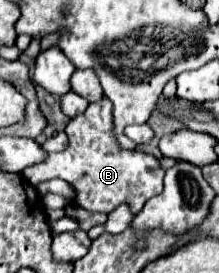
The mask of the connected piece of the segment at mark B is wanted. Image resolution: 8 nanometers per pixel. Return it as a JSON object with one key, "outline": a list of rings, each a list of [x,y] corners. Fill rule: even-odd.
{"outline":[[[102,97],[96,103],[90,103],[88,109],[74,117],[66,125],[66,133],[70,139],[70,147],[62,153],[52,153],[44,163],[26,167],[24,177],[36,185],[36,179],[60,177],[74,185],[78,191],[78,205],[86,211],[102,211],[110,213],[120,203],[128,203],[134,213],[142,209],[142,205],[162,191],[164,169],[158,161],[148,153],[140,151],[124,151],[118,147],[116,137],[112,135],[112,103],[108,97]]]}

